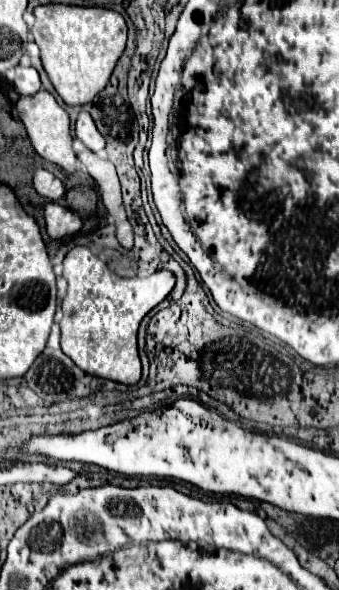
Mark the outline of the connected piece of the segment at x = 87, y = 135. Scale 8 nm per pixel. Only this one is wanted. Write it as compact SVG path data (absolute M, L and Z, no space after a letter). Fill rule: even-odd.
M81 110L75 122L75 136L93 152L101 152L105 148L105 138L99 134L93 118L89 116L89 112Z

